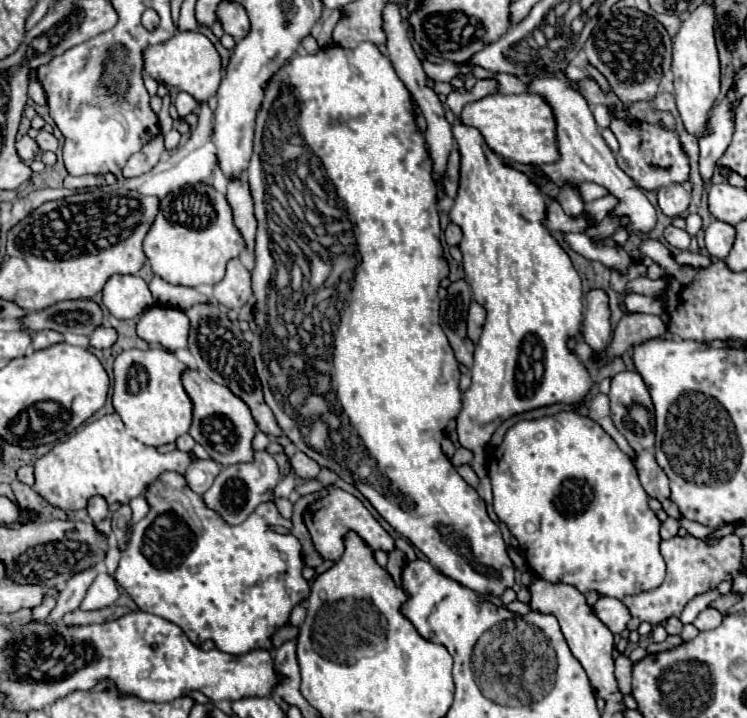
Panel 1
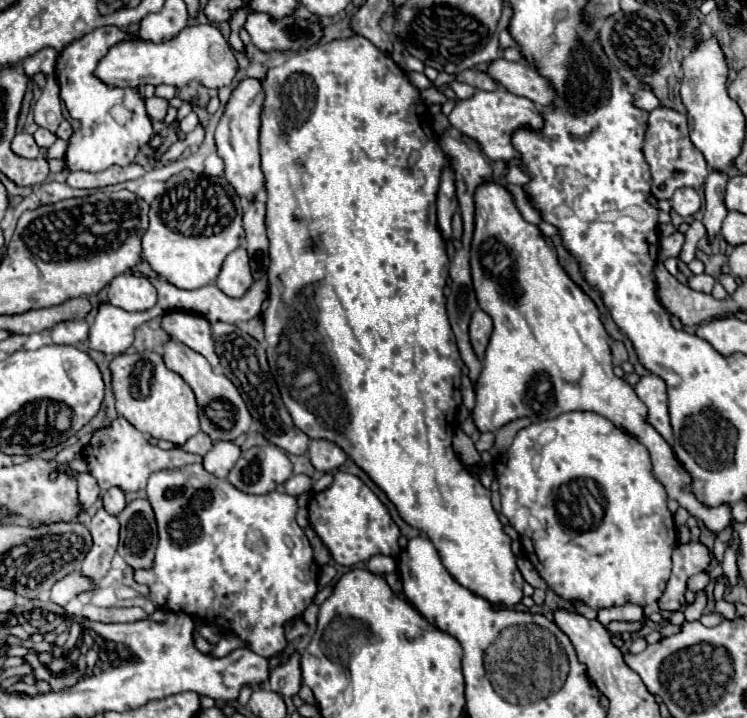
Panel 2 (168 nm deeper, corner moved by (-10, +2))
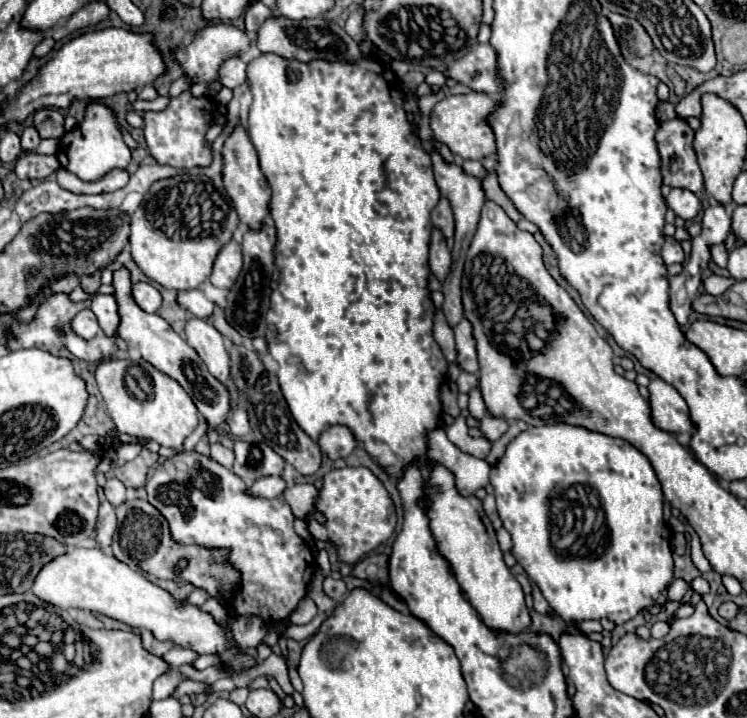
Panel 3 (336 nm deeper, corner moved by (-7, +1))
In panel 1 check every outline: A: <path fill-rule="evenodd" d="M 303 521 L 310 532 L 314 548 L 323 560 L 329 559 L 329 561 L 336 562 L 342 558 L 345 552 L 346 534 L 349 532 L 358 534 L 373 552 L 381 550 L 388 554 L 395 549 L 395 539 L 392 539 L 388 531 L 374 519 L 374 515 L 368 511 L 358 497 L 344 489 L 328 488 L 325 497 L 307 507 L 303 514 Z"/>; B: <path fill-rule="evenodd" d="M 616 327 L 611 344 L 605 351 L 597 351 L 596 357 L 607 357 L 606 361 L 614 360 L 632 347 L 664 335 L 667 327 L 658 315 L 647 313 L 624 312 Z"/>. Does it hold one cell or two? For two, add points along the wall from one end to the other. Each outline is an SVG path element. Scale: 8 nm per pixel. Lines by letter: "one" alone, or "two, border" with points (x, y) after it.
A: one
B: one

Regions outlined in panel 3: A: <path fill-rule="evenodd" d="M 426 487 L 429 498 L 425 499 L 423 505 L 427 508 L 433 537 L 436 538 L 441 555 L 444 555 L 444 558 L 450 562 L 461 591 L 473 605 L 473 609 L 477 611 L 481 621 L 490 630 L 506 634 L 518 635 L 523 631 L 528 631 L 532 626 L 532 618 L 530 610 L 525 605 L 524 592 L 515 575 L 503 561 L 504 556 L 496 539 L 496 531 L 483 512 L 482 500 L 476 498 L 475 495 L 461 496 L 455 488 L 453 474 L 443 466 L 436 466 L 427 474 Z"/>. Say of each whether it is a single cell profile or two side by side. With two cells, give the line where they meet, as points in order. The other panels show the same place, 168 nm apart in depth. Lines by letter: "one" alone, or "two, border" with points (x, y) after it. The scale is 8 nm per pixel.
A: one

